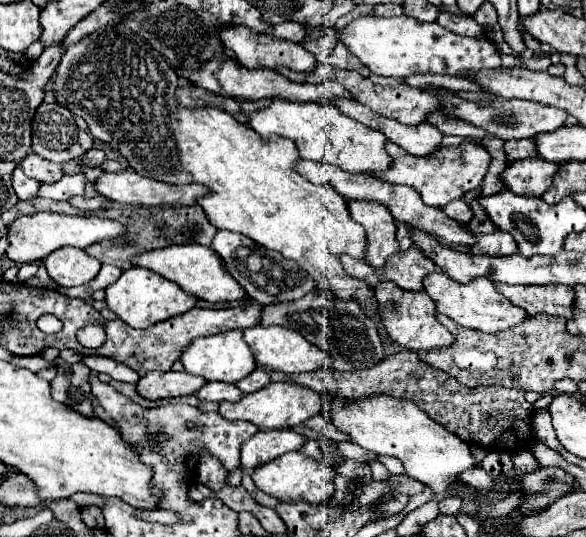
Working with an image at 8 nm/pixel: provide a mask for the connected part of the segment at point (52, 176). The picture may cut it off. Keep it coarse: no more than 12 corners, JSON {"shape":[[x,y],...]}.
{"shape":[[30,152],[22,162],[26,176],[54,182],[64,176],[62,164]]}

